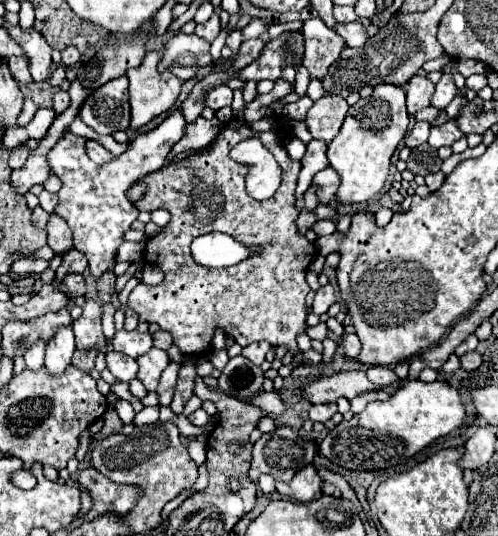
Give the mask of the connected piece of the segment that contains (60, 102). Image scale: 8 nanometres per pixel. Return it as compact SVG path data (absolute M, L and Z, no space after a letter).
M57 91L57 93L53 95L53 111L55 111L57 115L61 115L67 107L69 107L69 93L67 93L67 91Z

